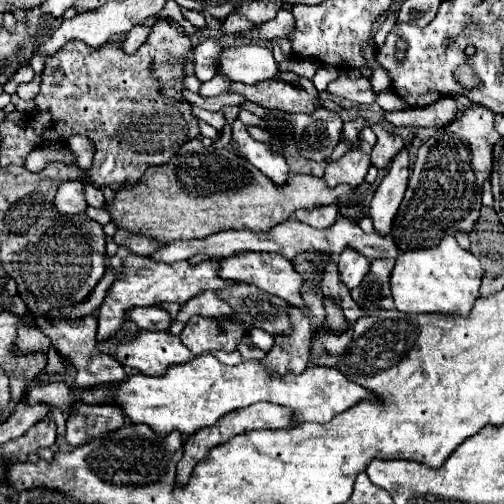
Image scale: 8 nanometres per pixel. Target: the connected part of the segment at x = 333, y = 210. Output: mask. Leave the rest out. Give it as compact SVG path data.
M332 204L328 208L316 208L312 212L298 210L298 212L294 212L294 218L304 222L304 224L308 224L308 226L312 226L312 228L320 228L322 230L322 228L330 228L336 222L338 208L336 208L336 204Z

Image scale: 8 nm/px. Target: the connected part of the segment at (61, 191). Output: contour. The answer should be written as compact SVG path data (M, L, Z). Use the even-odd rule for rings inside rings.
M66 182L60 184L56 192L56 210L60 214L82 214L88 208L86 196L84 196L84 184L82 182Z

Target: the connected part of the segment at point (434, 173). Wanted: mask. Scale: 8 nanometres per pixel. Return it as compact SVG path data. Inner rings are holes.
M470 104L418 148L408 190L390 232L400 252L438 246L448 234L472 230L482 206L482 184L492 172L492 146L498 140L494 112L482 104Z

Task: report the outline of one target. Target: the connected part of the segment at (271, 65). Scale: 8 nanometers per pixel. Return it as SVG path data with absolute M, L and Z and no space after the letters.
M242 44L224 48L218 72L226 74L234 82L258 84L262 80L276 80L282 70L270 48L258 44Z

